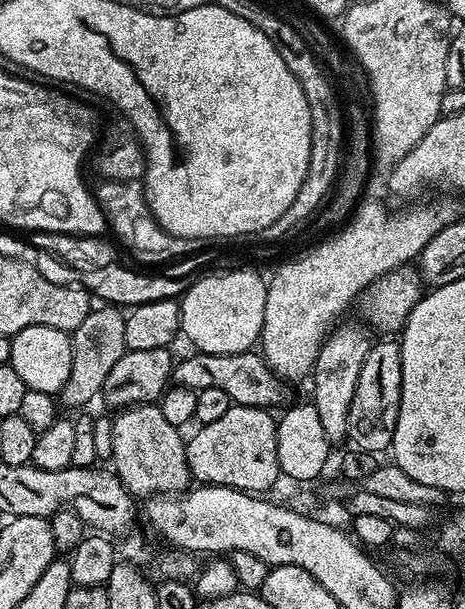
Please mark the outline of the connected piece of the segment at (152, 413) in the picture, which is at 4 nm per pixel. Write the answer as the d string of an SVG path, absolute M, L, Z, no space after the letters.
M158 404L132 406L114 416L112 427L113 469L132 496L151 496L184 492L192 473L186 461L186 442L178 426L168 423Z

